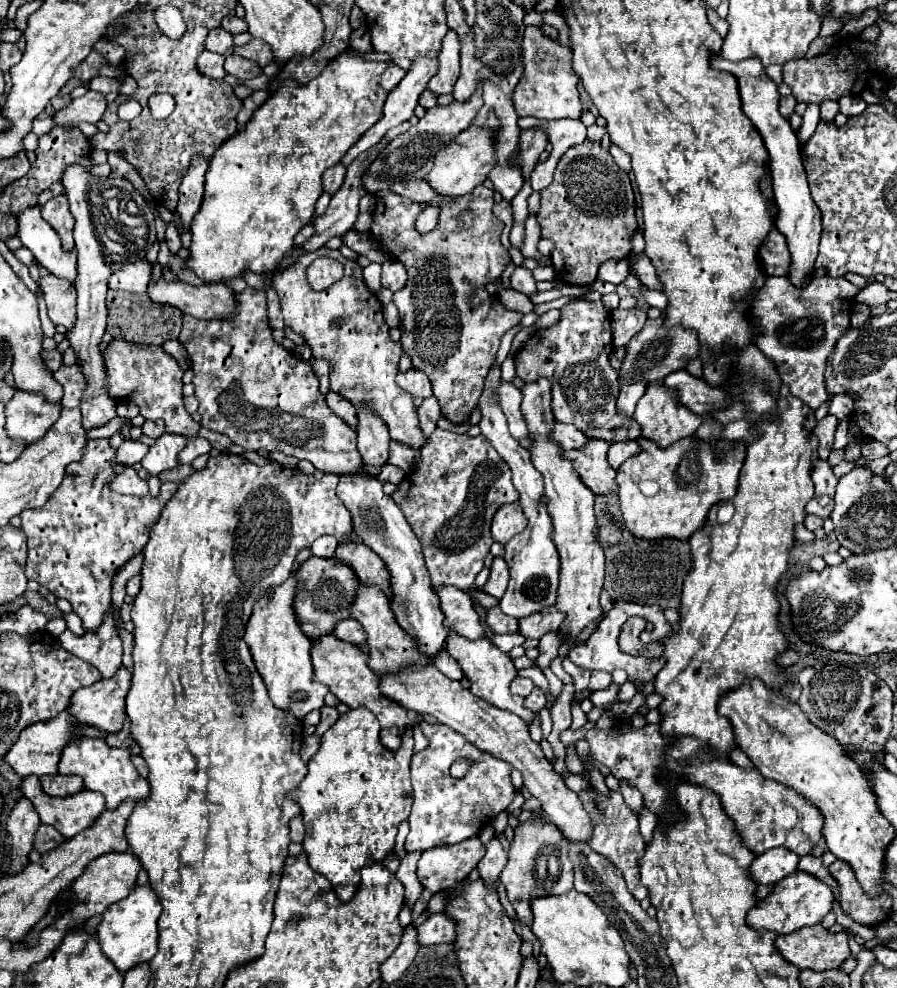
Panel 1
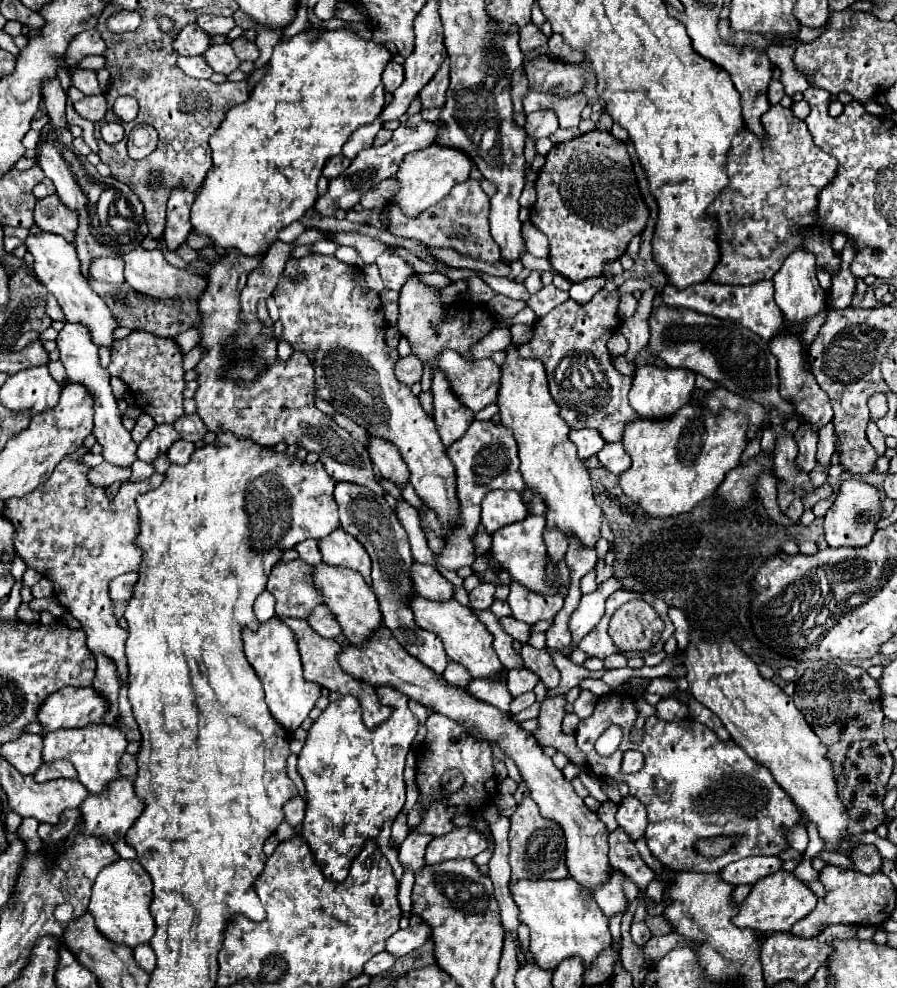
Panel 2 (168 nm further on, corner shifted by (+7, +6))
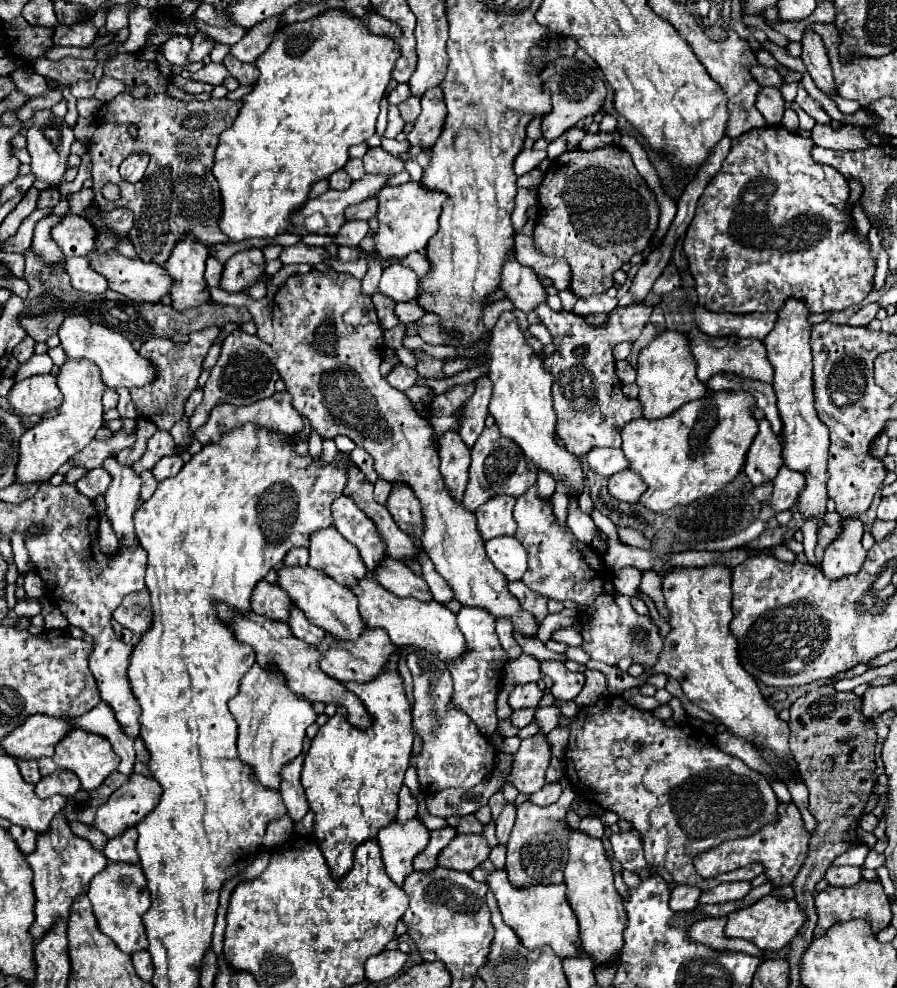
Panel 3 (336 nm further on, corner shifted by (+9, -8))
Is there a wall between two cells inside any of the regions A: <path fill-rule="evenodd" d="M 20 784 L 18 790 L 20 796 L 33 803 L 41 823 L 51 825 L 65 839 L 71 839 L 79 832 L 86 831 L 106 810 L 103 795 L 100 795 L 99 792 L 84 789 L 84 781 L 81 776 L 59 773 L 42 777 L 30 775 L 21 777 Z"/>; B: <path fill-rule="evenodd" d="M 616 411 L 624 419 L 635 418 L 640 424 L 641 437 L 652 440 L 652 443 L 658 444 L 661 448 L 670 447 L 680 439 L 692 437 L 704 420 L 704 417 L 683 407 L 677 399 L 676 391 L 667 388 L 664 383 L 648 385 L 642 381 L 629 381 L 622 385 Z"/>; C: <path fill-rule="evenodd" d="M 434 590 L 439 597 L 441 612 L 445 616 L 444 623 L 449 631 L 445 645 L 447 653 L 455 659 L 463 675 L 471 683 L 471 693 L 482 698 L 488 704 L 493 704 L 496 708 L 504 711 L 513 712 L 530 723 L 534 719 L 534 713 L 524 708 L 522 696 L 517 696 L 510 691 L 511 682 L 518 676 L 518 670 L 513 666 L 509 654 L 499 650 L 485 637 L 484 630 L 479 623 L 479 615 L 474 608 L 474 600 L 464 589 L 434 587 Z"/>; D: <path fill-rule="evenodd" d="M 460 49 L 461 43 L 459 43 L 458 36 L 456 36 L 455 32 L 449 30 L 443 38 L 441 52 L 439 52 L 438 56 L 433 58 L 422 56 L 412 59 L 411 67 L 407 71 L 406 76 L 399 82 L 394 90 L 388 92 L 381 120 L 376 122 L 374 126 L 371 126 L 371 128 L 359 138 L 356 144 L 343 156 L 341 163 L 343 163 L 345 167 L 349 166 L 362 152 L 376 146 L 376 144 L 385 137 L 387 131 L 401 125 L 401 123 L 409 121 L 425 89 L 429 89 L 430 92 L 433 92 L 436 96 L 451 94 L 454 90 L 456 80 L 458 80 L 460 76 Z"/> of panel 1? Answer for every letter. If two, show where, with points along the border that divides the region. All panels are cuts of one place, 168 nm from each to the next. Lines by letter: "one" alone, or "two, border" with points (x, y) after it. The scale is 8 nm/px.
A: two, border (40, 777), (41, 788), (52, 796), (70, 795), (84, 789)
B: two, border (647, 384), (644, 392), (636, 402), (632, 417)
C: two, border (448, 629), (452, 628), (461, 635), (471, 639), (484, 637)
D: two, border (438, 56), (439, 66), (428, 81), (428, 88)

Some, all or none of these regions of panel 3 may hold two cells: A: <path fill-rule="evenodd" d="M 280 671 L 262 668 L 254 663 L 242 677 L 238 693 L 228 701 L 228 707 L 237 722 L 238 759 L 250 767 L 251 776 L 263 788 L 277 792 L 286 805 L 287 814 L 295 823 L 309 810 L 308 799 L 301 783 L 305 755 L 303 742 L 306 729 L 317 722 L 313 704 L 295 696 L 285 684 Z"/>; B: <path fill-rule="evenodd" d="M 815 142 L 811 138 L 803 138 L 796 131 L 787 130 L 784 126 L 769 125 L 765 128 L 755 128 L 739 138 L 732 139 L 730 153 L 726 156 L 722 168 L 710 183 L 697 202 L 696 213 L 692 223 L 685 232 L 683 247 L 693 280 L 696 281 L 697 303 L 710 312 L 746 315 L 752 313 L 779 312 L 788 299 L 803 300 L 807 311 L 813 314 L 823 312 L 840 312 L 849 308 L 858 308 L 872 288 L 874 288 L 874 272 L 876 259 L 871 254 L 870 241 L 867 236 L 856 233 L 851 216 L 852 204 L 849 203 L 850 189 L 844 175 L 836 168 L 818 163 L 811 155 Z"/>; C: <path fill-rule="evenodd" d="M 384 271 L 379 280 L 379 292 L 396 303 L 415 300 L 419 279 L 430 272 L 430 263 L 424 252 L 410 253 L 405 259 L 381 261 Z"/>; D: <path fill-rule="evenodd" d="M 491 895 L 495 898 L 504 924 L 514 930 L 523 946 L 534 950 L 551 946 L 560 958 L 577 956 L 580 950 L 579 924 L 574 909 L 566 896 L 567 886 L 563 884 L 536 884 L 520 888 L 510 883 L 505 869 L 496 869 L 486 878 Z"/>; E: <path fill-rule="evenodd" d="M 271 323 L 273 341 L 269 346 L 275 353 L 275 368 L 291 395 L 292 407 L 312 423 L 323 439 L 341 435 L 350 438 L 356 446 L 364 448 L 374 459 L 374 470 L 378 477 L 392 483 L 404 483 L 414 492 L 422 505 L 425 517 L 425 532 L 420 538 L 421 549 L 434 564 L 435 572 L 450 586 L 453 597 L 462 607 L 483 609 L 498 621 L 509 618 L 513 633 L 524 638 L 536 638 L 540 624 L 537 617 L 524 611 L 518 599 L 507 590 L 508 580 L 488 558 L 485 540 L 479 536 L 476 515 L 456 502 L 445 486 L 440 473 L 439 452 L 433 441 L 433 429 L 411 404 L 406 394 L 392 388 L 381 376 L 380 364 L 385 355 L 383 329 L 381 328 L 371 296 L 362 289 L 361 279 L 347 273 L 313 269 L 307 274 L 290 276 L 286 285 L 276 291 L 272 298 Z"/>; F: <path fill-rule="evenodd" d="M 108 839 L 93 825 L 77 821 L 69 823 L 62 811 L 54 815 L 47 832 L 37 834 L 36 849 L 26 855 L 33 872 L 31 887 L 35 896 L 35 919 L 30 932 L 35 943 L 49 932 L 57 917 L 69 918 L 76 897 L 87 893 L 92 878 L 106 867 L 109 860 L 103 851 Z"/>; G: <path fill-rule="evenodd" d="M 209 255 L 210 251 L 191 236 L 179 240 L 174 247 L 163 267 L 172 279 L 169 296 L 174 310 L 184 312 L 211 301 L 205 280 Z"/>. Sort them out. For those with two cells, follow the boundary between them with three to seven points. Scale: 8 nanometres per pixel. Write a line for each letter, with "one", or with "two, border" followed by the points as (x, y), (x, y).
A: two, border (302, 755), (292, 759), (281, 770), (279, 792)
B: one
C: two, border (384, 267), (393, 262), (401, 262), (407, 265), (419, 278)
D: one
E: one
F: two, border (70, 823), (70, 828), (75, 833), (84, 837), (95, 849), (102, 852)
G: one

